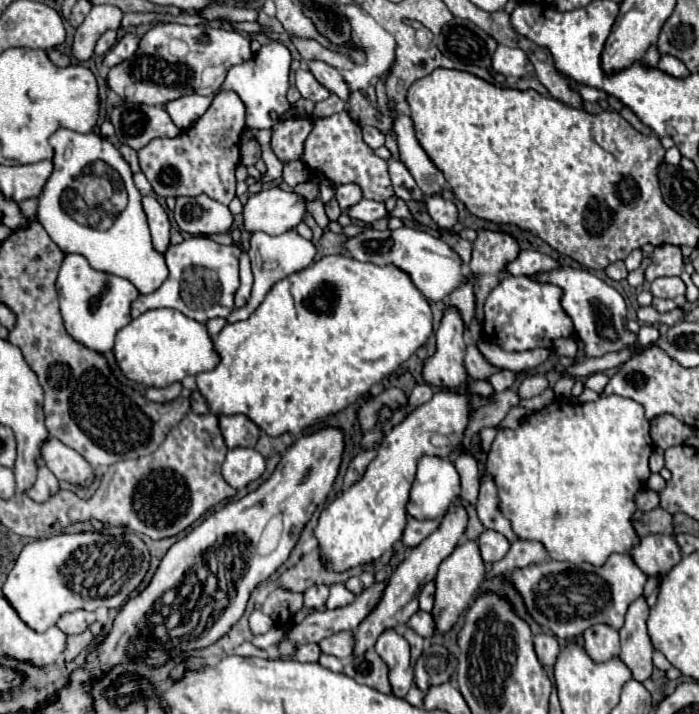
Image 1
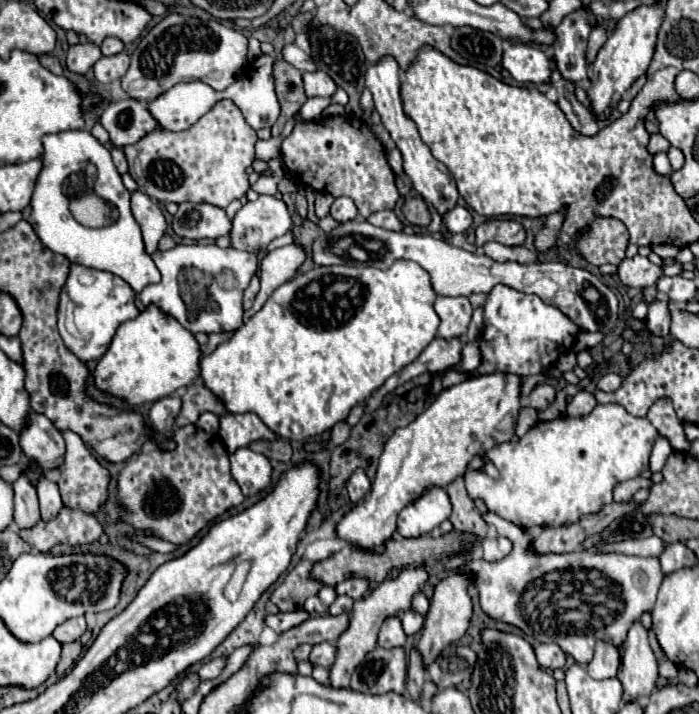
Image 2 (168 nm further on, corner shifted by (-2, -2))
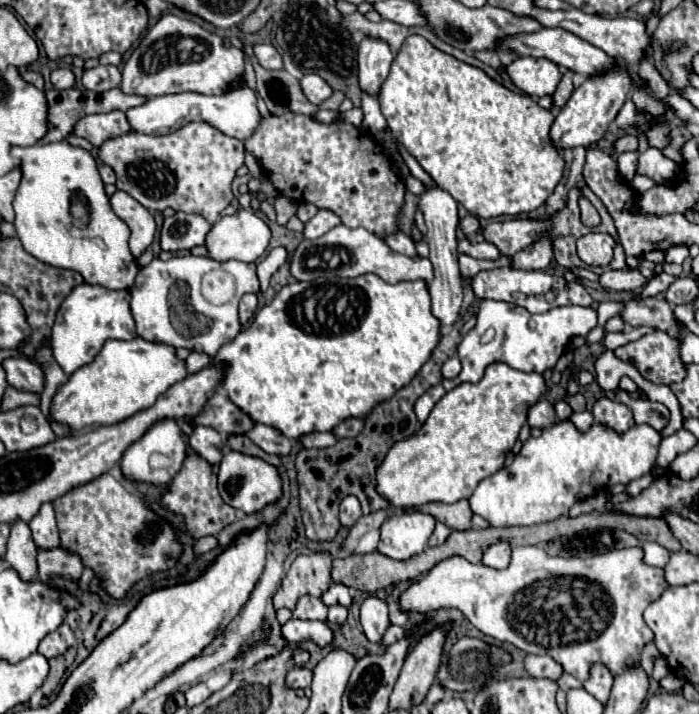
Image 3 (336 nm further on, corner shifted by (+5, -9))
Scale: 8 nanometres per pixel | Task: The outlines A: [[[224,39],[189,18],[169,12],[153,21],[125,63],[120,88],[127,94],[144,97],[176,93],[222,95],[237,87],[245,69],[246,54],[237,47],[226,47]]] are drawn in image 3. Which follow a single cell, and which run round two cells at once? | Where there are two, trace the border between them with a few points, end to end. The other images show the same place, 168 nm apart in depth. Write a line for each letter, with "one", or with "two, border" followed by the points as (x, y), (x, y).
A: one

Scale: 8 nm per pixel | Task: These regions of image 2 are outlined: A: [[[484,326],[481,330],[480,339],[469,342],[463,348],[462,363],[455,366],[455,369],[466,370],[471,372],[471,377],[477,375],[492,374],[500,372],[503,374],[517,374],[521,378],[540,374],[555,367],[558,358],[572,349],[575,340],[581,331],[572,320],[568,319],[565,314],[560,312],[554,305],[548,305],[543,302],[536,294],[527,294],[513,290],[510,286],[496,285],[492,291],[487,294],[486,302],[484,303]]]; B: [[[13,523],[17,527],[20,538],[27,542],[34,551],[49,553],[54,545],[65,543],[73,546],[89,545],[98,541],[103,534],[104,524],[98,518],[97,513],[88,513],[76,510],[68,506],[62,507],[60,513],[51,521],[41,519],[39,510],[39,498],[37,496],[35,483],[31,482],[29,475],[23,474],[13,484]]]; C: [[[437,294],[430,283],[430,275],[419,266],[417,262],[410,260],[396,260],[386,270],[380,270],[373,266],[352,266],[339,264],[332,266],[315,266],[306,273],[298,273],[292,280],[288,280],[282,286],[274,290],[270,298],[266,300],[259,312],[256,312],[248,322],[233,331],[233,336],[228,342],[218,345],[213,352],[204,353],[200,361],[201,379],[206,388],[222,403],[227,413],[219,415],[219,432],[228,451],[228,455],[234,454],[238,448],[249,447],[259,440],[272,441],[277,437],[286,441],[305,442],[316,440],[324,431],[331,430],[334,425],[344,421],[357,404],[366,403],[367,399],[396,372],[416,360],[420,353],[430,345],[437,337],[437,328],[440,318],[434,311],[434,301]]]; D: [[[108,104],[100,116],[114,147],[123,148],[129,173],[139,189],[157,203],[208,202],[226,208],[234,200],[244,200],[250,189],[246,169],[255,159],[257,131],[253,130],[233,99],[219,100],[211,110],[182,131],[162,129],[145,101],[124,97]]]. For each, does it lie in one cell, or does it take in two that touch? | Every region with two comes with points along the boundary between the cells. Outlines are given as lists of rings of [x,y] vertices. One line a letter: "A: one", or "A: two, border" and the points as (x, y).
A: two, border (478, 342), (482, 359), (479, 366), (471, 372)
B: two, border (41, 519), (26, 528), (17, 529)
C: two, border (227, 413), (251, 411), (276, 437)
D: two, border (161, 129), (154, 129), (146, 133), (138, 141), (123, 148)

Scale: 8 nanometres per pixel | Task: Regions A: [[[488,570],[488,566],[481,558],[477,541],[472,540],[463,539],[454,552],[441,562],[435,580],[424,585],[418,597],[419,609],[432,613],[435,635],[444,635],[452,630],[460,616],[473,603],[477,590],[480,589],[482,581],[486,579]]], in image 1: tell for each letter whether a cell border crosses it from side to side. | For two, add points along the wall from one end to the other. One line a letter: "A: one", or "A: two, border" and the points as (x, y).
A: two, border (433, 581), (434, 594), (431, 611)

